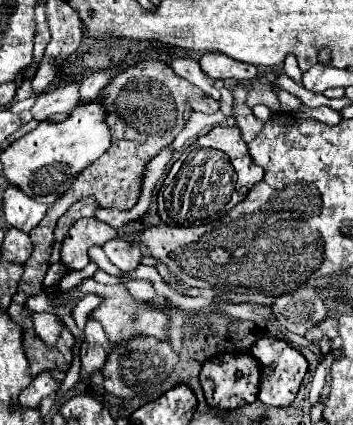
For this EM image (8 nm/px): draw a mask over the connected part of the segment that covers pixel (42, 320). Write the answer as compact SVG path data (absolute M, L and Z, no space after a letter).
M33 313L33 323L35 323L35 333L39 333L39 337L47 345L53 345L65 327L63 321L51 313Z

